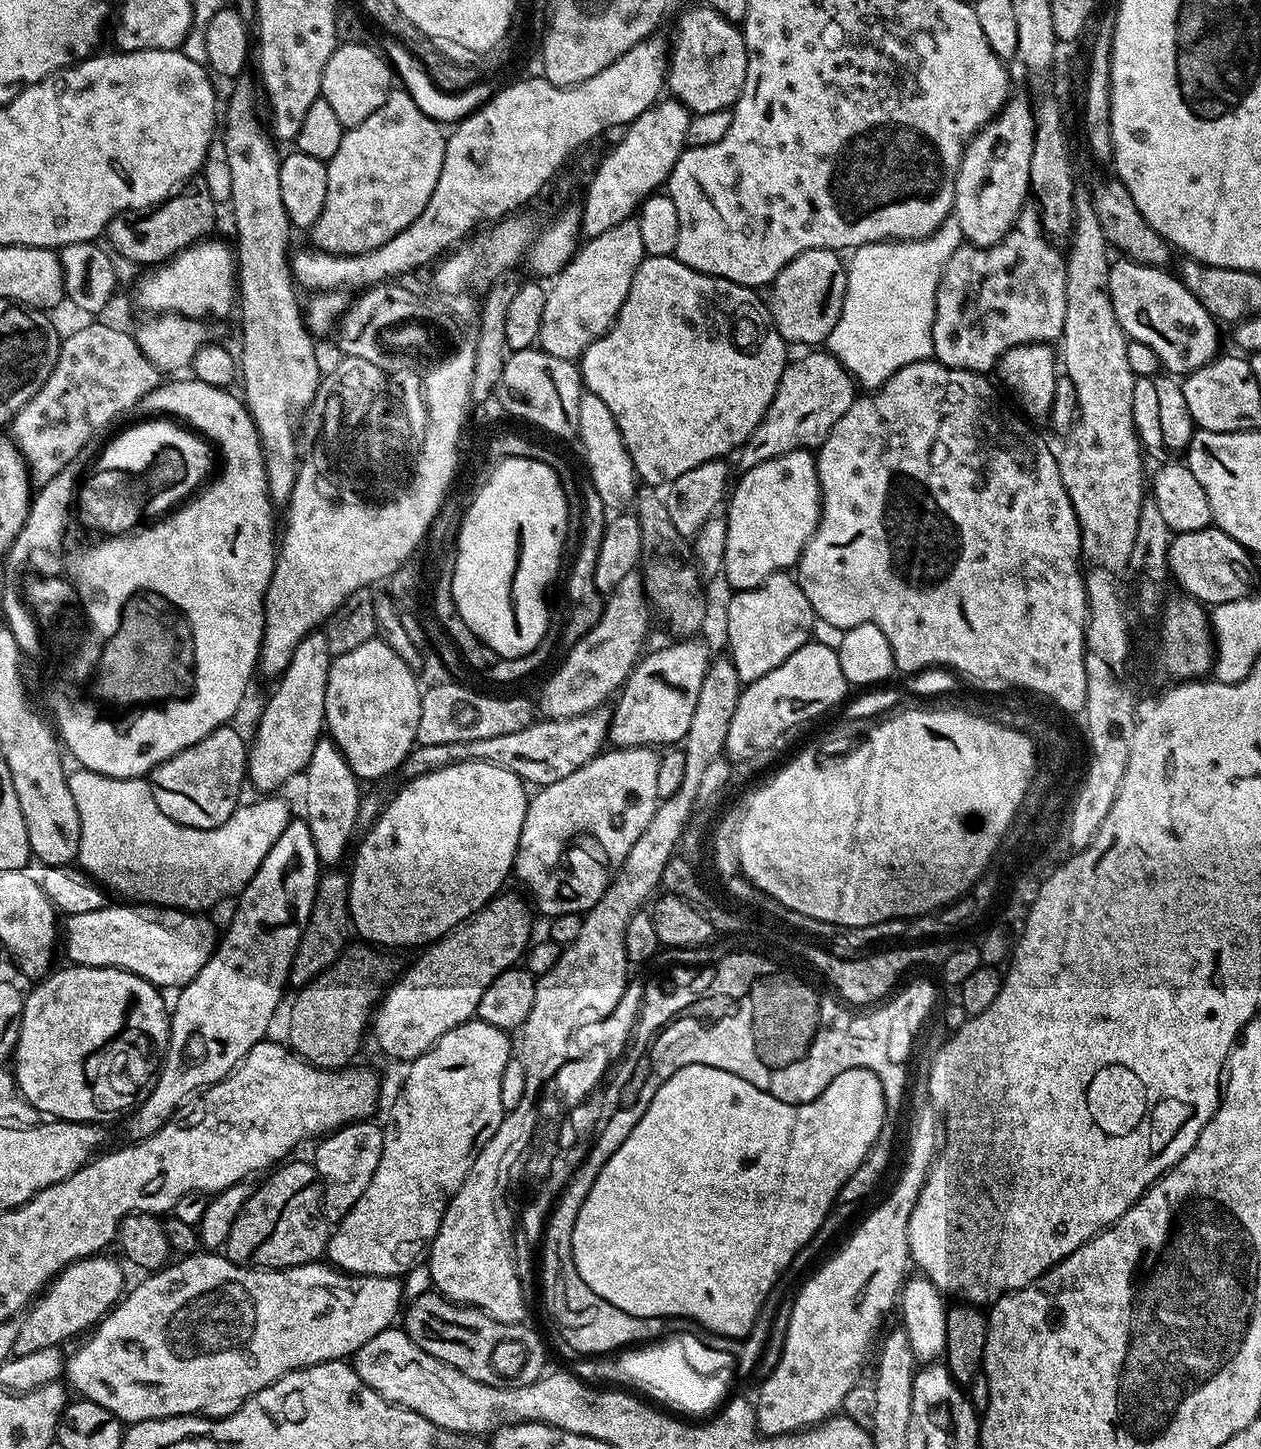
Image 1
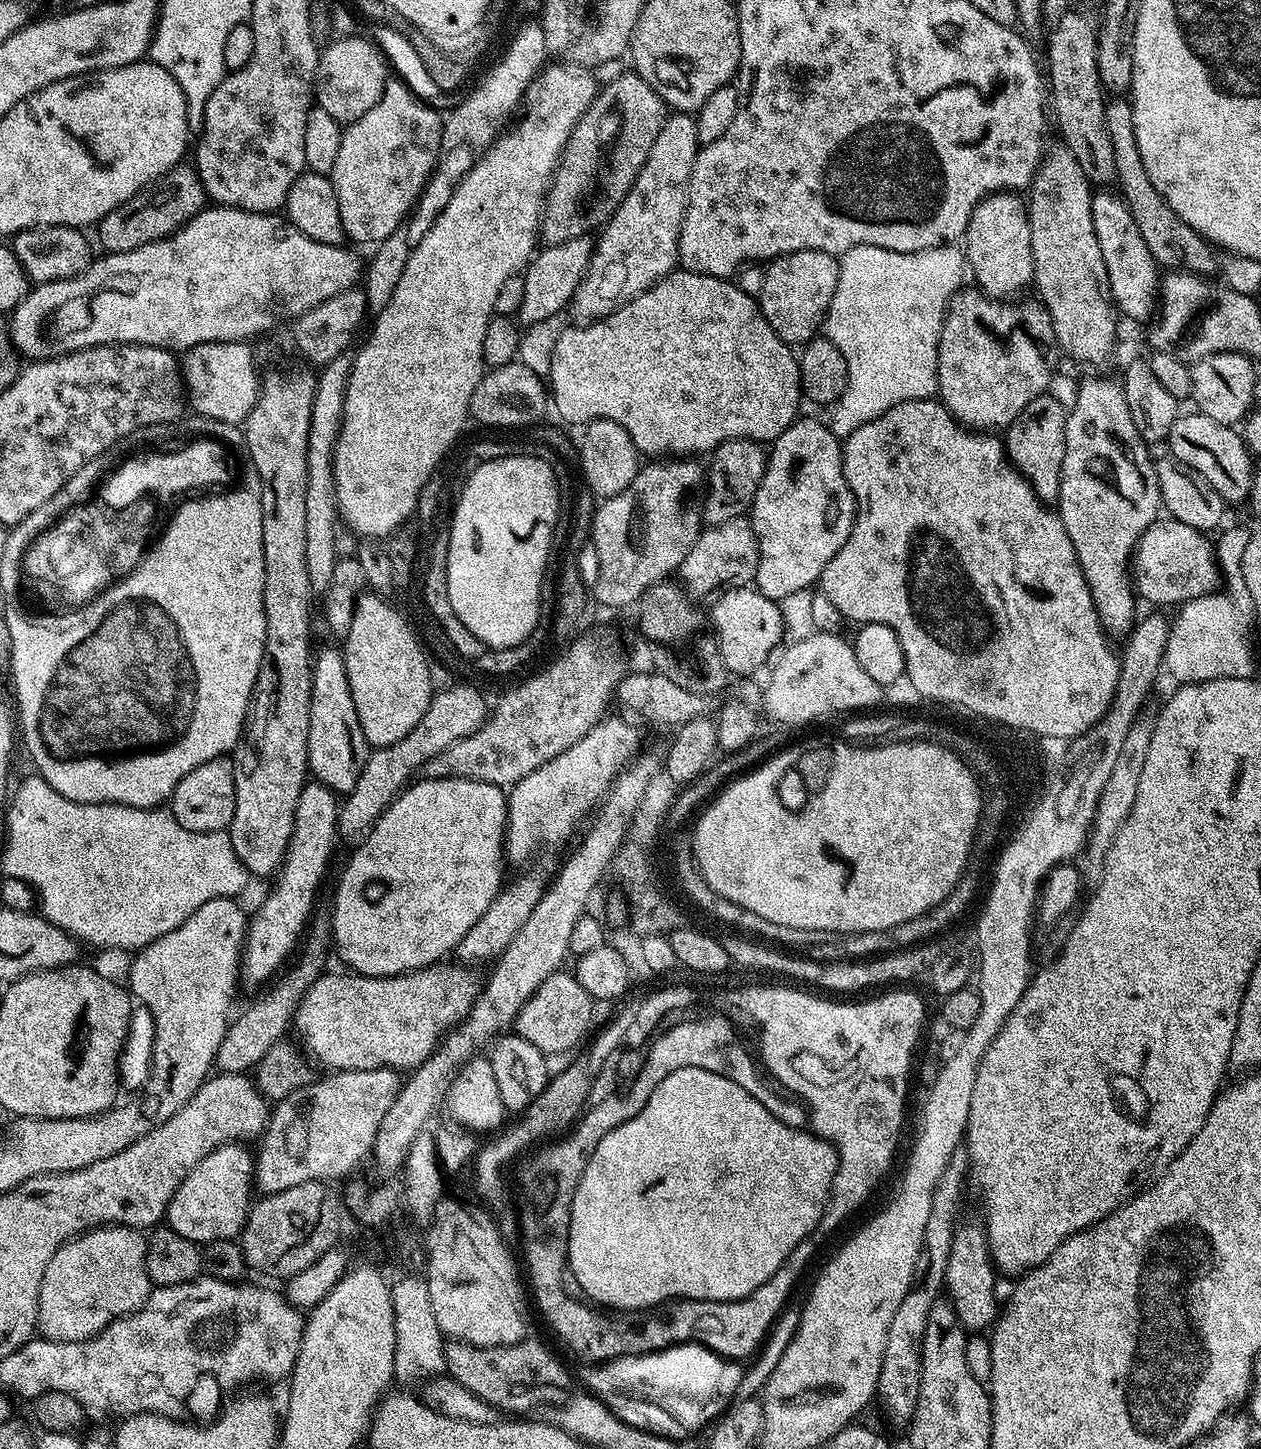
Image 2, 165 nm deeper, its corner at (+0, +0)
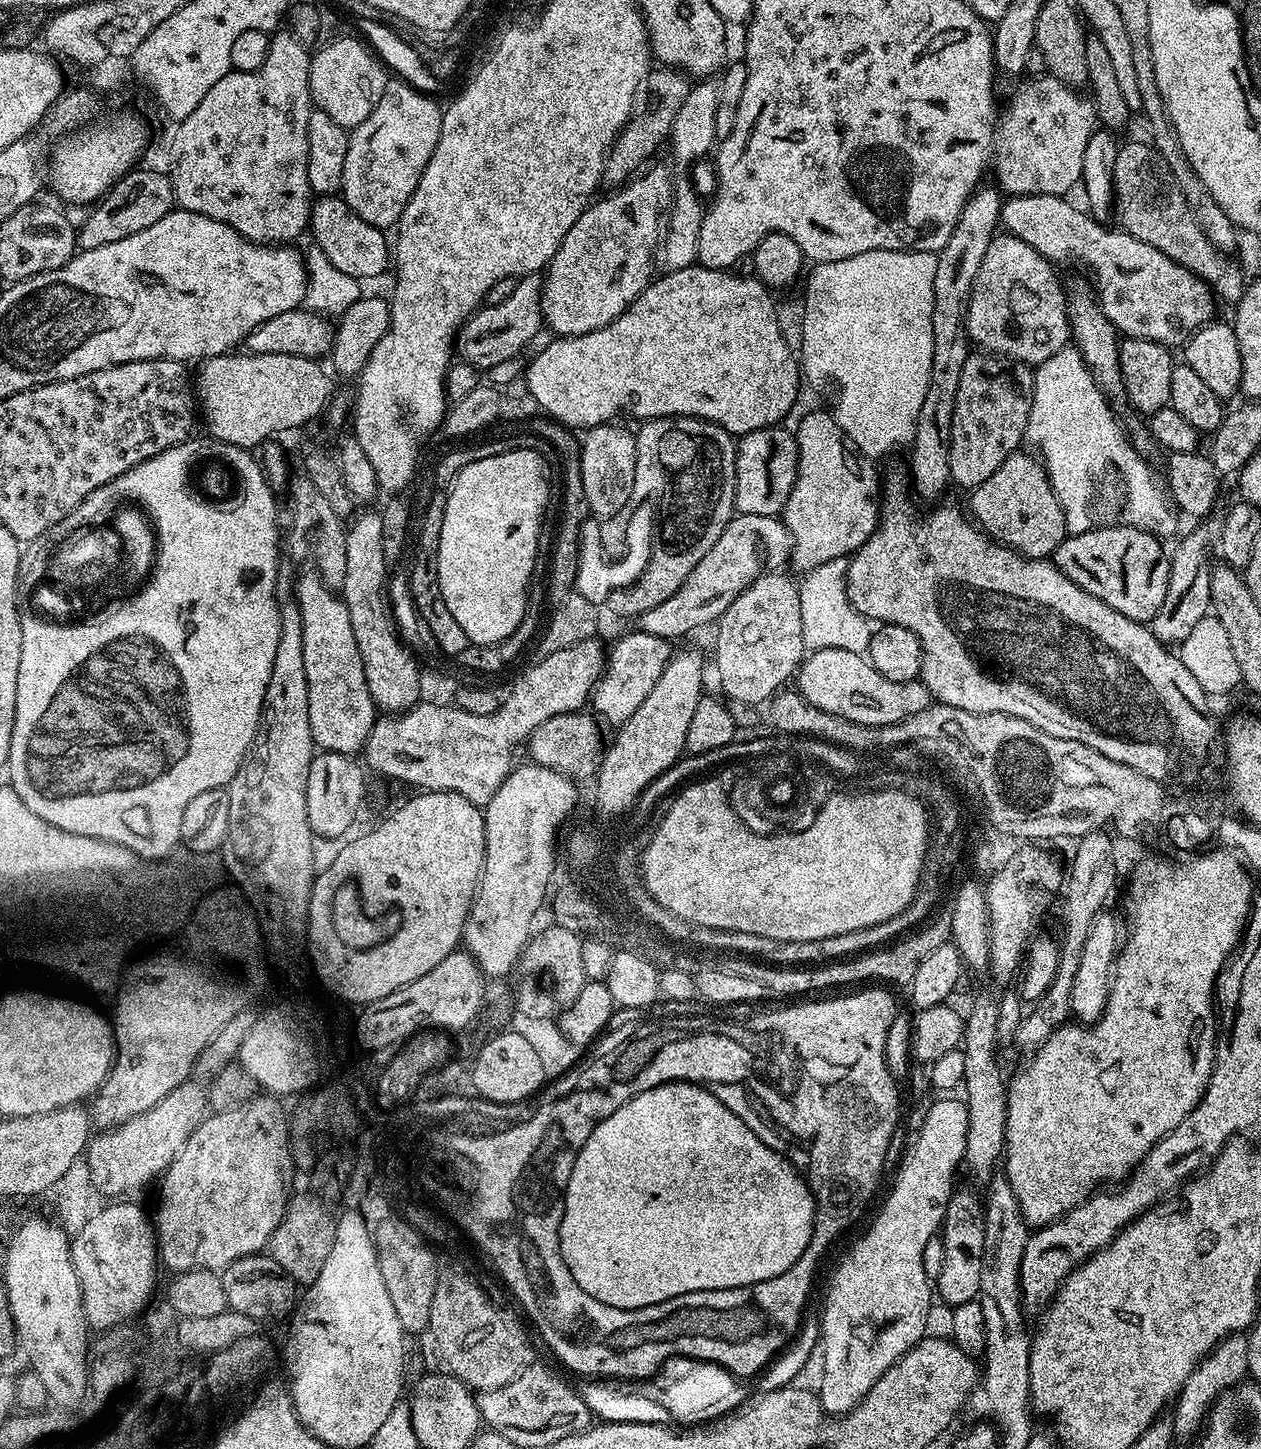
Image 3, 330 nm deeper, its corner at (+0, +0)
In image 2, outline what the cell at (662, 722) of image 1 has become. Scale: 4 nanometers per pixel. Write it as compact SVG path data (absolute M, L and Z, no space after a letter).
M605 715L604 719L590 730L590 734L586 734L586 738L578 738L578 742L570 746L570 750L562 750L558 758L546 762L546 766L538 766L538 770L530 770L526 778L507 789L508 826L504 829L504 843L507 859L511 863L513 860L516 864L524 864L539 848L552 848L555 844L562 843L579 826L580 819L597 807L598 801L611 788L617 776L635 761L641 751L640 732L635 728L637 725L623 715L612 715Z

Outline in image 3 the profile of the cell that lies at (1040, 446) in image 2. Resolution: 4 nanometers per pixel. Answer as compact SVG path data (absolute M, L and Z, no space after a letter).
M1024 450L1012 452L982 486L971 489L970 496L970 516L980 531L991 536L997 544L1005 544L1030 560L1051 557L1069 535L1064 511L1048 480L1047 470L1035 455L1027 456Z

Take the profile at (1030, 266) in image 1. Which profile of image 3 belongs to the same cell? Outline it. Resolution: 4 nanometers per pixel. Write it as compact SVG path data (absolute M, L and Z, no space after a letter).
M970 354L966 358L950 430L950 474L955 487L957 484L971 490L982 486L982 482L986 482L986 478L1025 443L1033 379L1033 369L1027 364L1001 362L992 354Z

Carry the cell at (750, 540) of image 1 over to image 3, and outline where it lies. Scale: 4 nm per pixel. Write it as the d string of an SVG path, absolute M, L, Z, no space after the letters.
M831 411L806 413L800 425L794 428L794 435L798 446L798 470L790 498L784 503L782 519L792 536L791 567L801 568L801 573L807 574L831 560L851 557L868 541L870 534L874 534L880 522L882 480L872 469L875 468L873 461L851 444Z

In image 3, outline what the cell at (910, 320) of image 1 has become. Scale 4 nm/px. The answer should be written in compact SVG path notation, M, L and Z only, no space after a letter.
M866 250L866 254L854 254L838 262L825 264L813 263L807 273L808 285L804 288L804 321L800 324L800 348L798 344L798 363L802 376L820 392L833 392L836 401L830 405L832 417L846 434L846 438L863 456L876 462L883 452L891 450L895 444L911 445L916 433L918 410L922 410L922 401L926 399L926 386L930 386L930 362L934 358L934 270L937 253L935 252L895 252L894 250Z

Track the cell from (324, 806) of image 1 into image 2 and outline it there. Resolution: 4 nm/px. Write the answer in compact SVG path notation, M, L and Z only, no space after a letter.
M339 647L324 648L321 652L319 649L312 661L308 771L332 792L346 794L354 790L354 782L358 782L358 774L366 766L369 751L368 739L358 722L358 710L354 710L354 700L350 698L344 653Z

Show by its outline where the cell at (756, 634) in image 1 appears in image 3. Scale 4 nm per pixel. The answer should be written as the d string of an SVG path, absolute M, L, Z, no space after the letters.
M639 630L626 633L613 648L607 649L604 673L590 697L591 711L605 725L619 726L627 722L630 714L646 702L646 694L654 690L654 682L662 678L662 670L671 662L673 651L673 641L664 640L661 636Z

